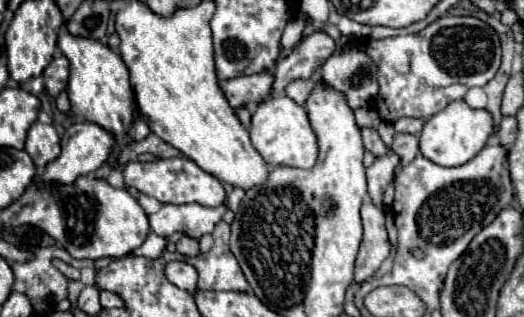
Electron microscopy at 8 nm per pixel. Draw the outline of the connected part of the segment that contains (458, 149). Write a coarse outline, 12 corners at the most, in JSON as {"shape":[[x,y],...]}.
{"shape":[[450,102],[420,132],[440,166],[470,162],[494,132],[488,110]]}

